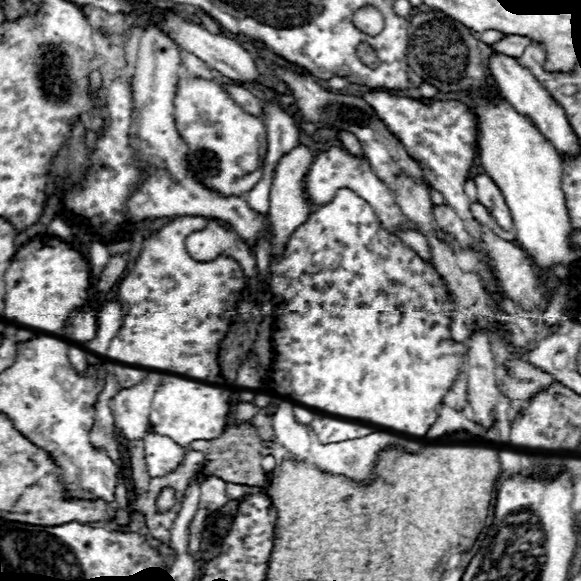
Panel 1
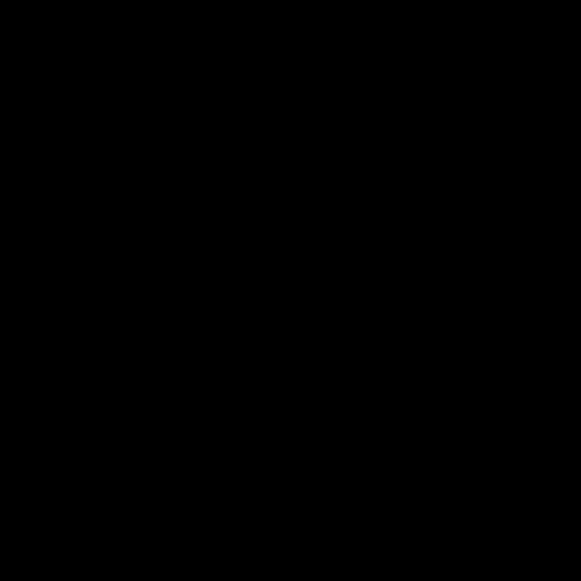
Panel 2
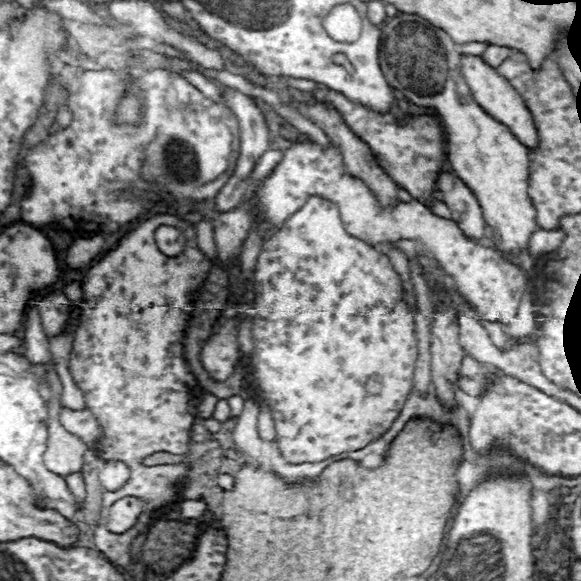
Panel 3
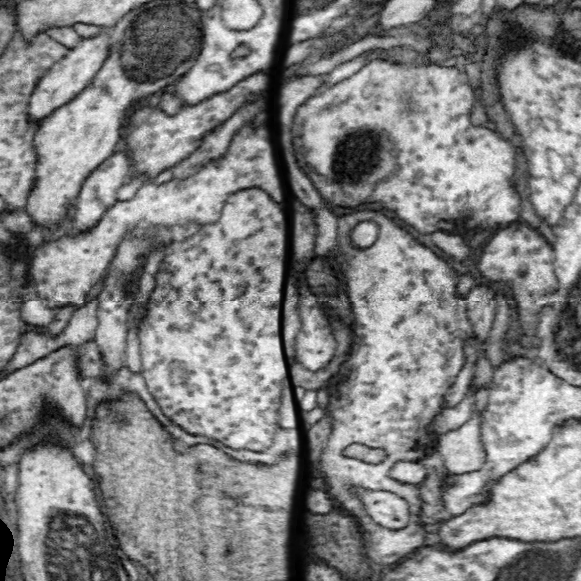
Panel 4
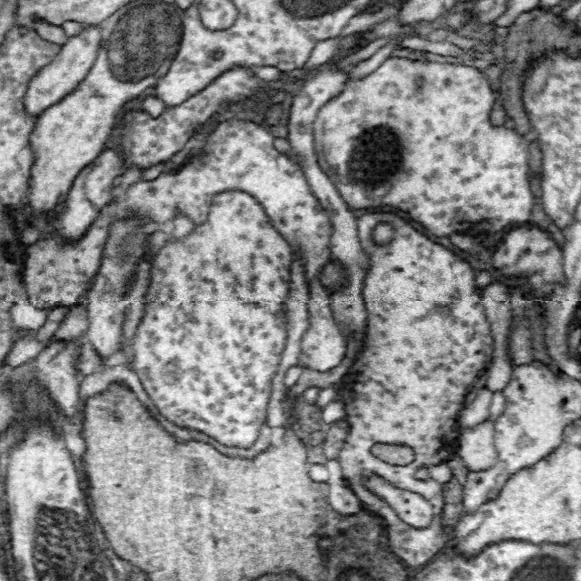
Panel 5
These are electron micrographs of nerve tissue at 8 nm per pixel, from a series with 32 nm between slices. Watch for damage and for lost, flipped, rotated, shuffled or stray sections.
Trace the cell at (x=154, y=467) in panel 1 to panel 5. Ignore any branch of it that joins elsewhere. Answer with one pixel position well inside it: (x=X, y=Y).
(x=441, y=473)

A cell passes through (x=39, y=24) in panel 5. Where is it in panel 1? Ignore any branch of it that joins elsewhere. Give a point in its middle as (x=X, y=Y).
(x=515, y=46)

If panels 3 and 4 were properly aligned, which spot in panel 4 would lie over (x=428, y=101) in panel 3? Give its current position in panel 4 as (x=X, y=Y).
(x=141, y=87)

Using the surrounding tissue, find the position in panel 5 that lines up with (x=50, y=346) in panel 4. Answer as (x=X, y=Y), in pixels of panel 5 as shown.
(x=40, y=346)

